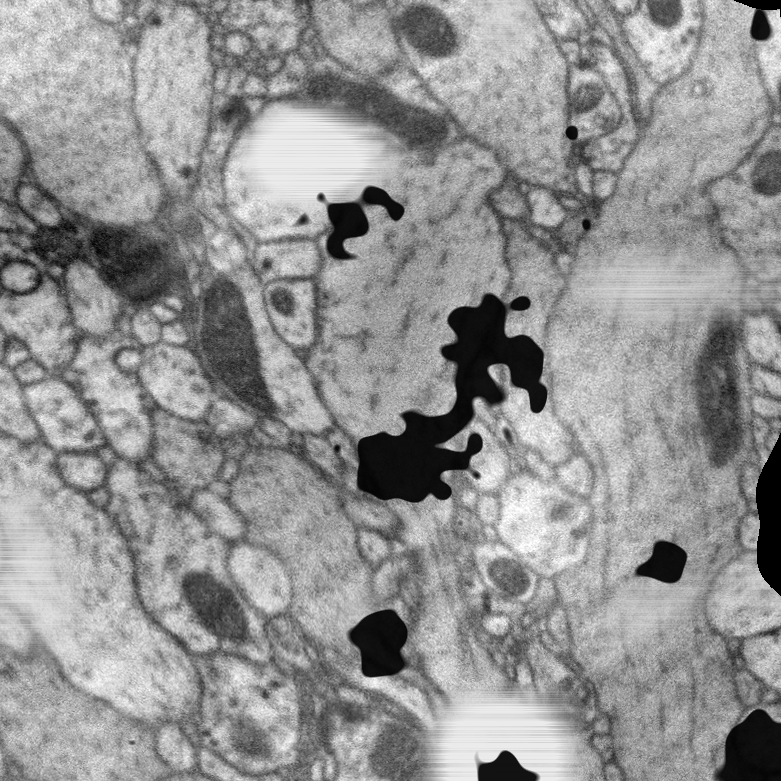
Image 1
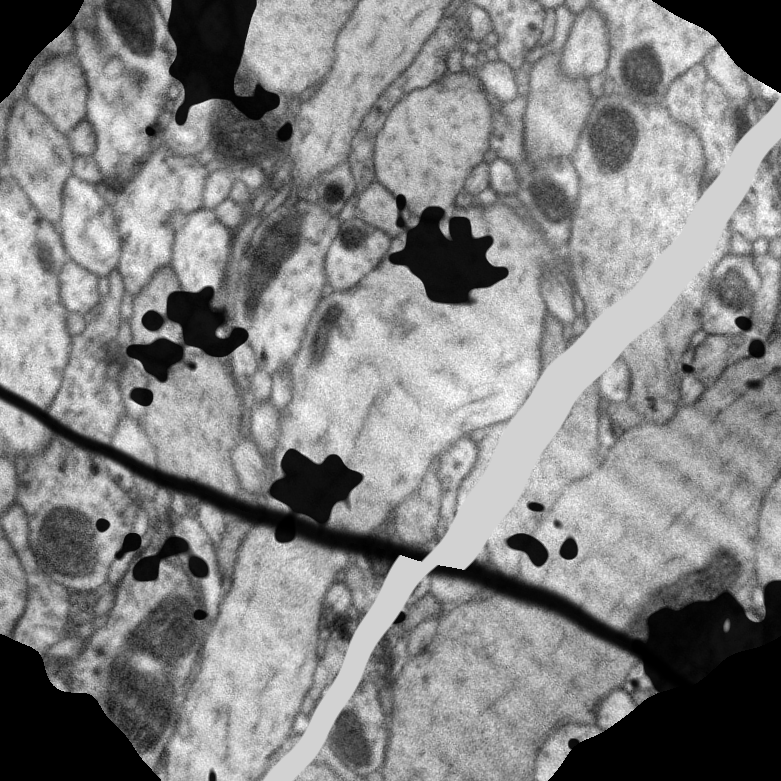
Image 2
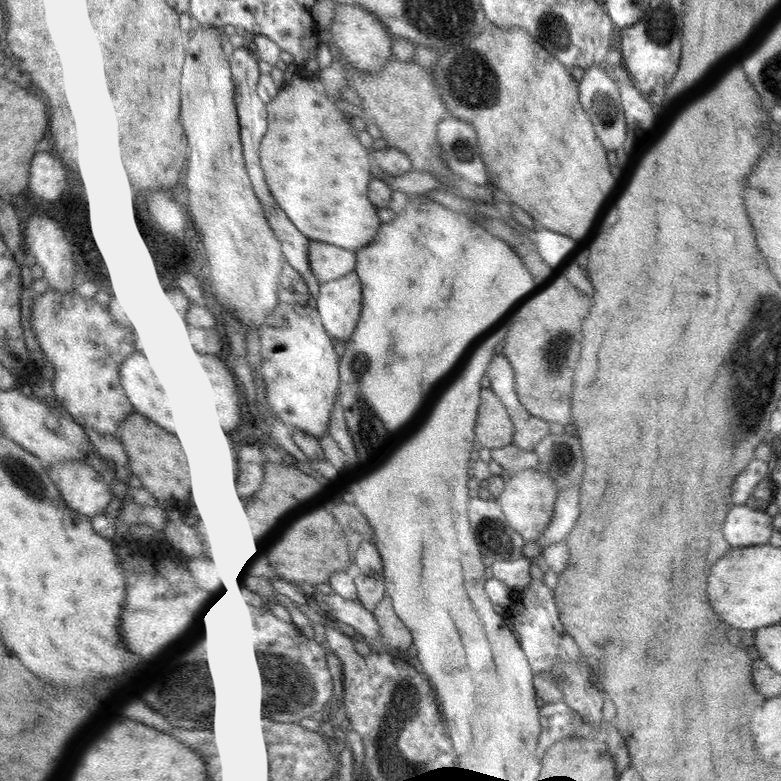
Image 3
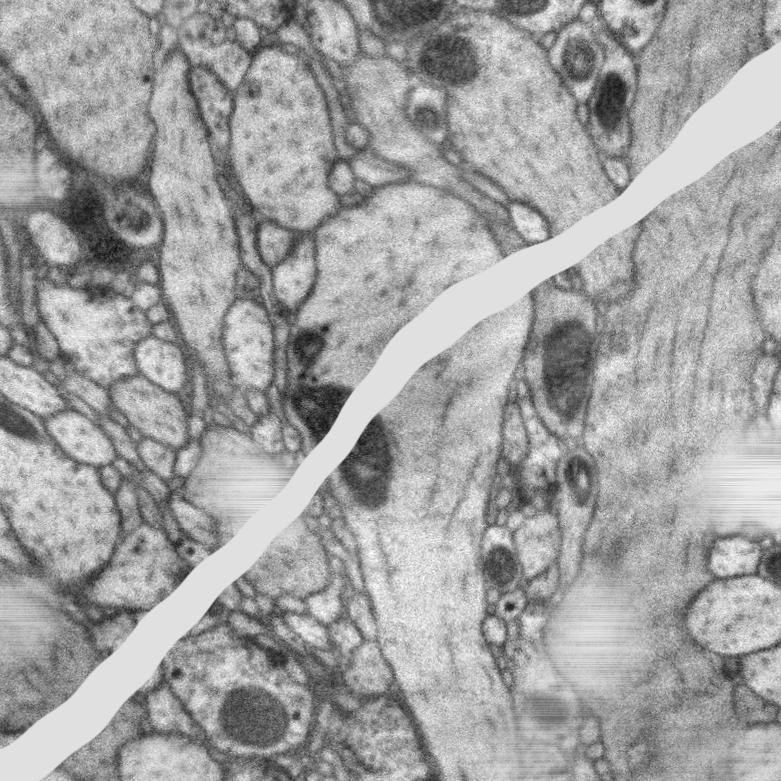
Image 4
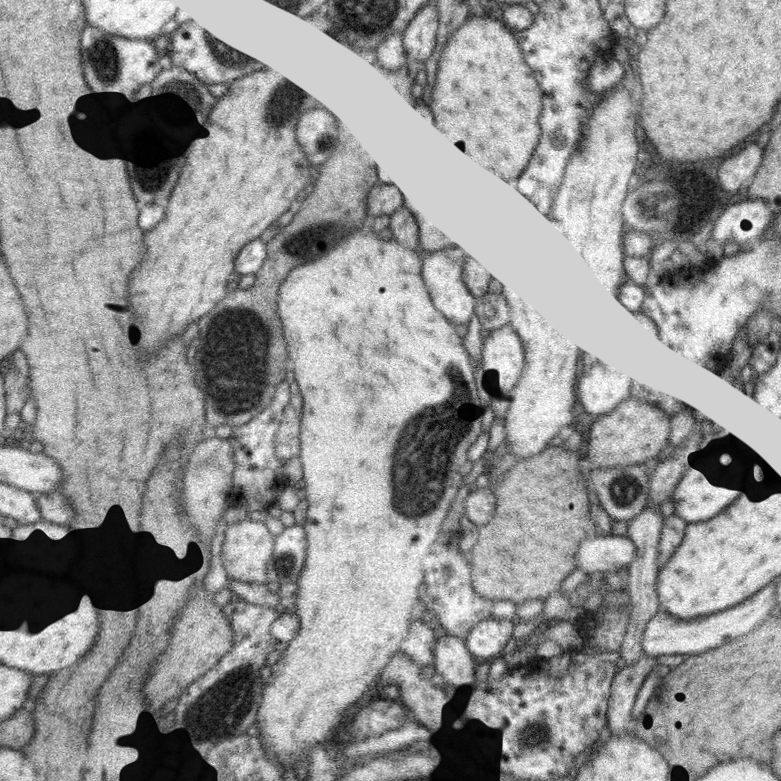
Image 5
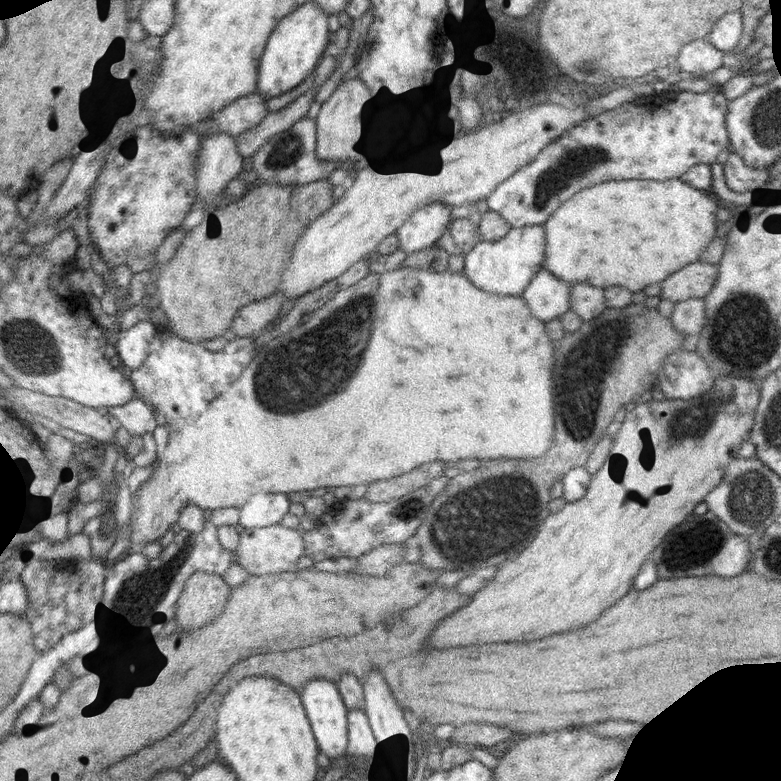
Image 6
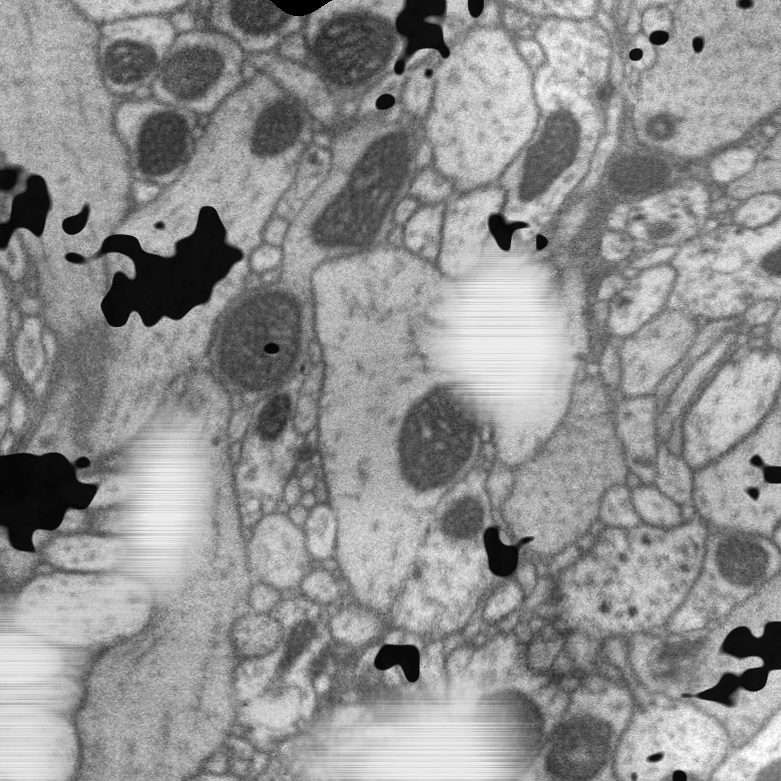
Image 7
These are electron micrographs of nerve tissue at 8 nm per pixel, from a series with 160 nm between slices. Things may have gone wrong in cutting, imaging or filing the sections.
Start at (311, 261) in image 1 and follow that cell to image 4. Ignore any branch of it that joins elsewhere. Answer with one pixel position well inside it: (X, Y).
(272, 243)

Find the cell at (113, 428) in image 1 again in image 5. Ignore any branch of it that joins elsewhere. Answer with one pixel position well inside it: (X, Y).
(695, 314)

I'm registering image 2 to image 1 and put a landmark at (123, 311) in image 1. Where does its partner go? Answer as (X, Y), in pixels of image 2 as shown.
(203, 171)

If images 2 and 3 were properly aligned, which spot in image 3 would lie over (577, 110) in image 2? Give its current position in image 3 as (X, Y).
(405, 69)

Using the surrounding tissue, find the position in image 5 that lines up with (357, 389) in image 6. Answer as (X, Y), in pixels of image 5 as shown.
(392, 433)

